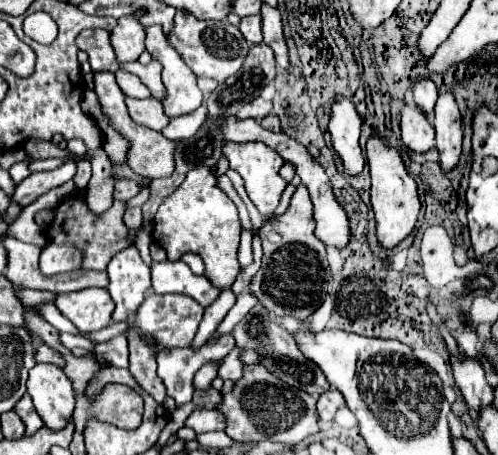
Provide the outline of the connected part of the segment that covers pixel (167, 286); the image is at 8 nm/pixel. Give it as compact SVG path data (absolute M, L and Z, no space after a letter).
M184 261L152 263L152 289L154 293L182 293L194 297L200 305L208 307L220 295L220 289L212 289L204 275L194 275Z

